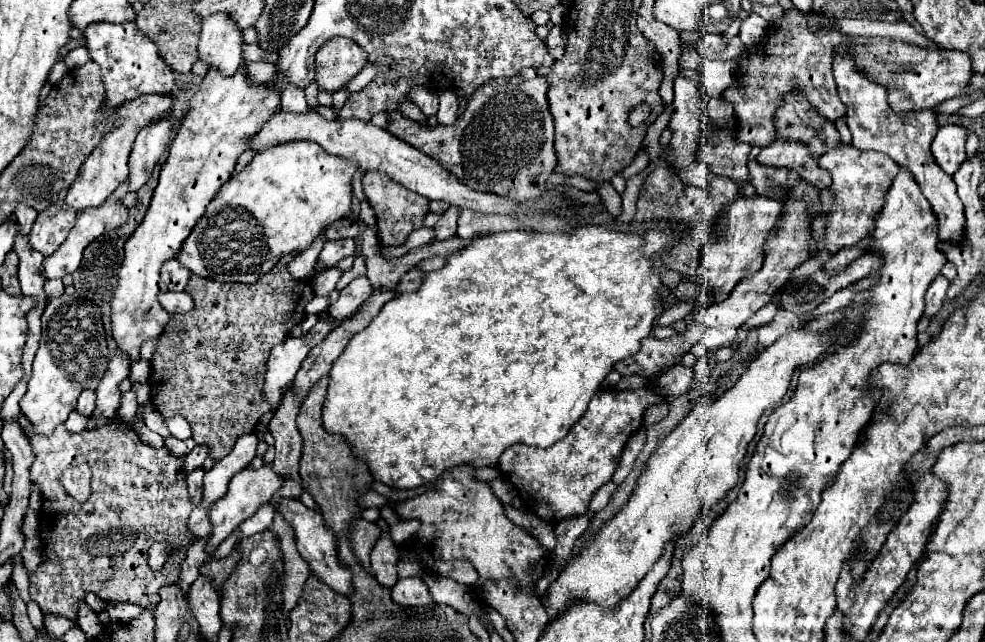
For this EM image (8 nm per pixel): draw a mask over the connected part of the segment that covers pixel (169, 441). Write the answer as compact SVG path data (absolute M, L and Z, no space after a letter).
M166 437L164 443L168 445L170 453L176 455L176 457L180 457L180 455L188 455L188 453L194 449L194 445L196 445L192 437L190 437L190 439L184 439L184 441L180 441L180 439L176 439L176 437Z

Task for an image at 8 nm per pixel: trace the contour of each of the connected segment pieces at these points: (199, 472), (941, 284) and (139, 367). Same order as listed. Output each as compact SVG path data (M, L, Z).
M198 467L198 469L188 473L188 491L190 491L194 505L198 505L202 499L202 477L204 477L204 473L206 473L204 467Z
M938 275L930 283L930 287L926 291L926 311L924 311L926 317L932 317L932 315L938 313L938 309L942 307L942 301L946 297L946 289L948 287L950 287L950 281L946 277L942 277L942 275Z
M140 359L131 364L129 379L132 382L148 383L150 373L151 367L149 361Z

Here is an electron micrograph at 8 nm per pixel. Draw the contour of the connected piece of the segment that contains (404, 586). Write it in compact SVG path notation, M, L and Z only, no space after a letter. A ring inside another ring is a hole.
M420 577L398 579L398 583L392 587L392 599L400 605L412 605L412 607L434 603L426 583Z

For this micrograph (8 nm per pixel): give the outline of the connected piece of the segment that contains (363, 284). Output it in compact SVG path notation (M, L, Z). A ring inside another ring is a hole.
M366 275L356 277L354 281L350 281L350 283L340 291L338 301L328 309L328 317L330 317L334 323L350 317L350 315L362 305L362 301L370 295L370 289L372 289L372 285L370 285L370 281L368 281Z

